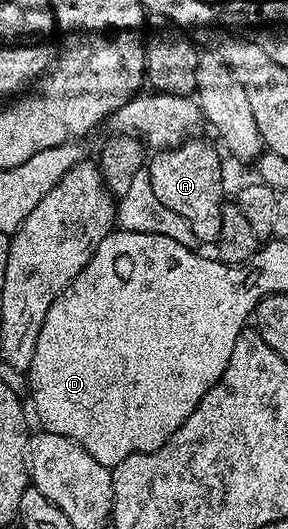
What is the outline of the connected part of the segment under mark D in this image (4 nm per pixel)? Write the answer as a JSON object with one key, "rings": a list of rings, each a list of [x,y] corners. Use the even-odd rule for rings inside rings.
{"rings":[[[114,229],[95,249],[91,261],[65,292],[51,305],[47,313],[47,321],[43,321],[43,329],[39,329],[39,341],[35,345],[35,357],[27,372],[27,387],[33,390],[33,403],[37,406],[37,415],[41,418],[40,426],[47,431],[54,431],[71,441],[75,441],[95,461],[104,467],[114,468],[132,455],[146,455],[149,451],[158,451],[195,413],[199,401],[203,401],[206,393],[217,384],[219,377],[227,369],[231,353],[235,349],[235,341],[241,332],[246,330],[256,301],[251,301],[253,279],[245,279],[245,265],[238,265],[233,271],[221,271],[221,260],[216,257],[208,259],[200,255],[200,250],[179,245],[171,237],[163,237],[155,233],[135,233]]]}

